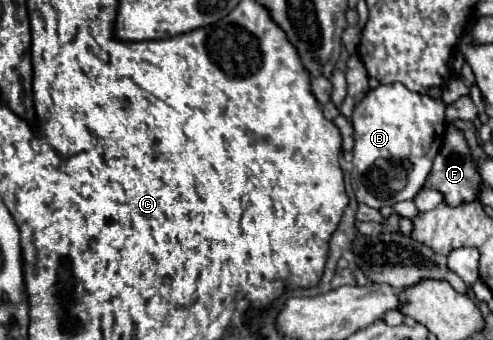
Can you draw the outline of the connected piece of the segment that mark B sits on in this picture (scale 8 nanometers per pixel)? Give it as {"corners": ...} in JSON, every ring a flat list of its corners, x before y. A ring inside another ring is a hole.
{"corners":[[400,83,380,85,356,105,352,189,358,203,382,209,398,201,414,201,432,171,432,161,444,141,446,119,442,99,408,91]]}

